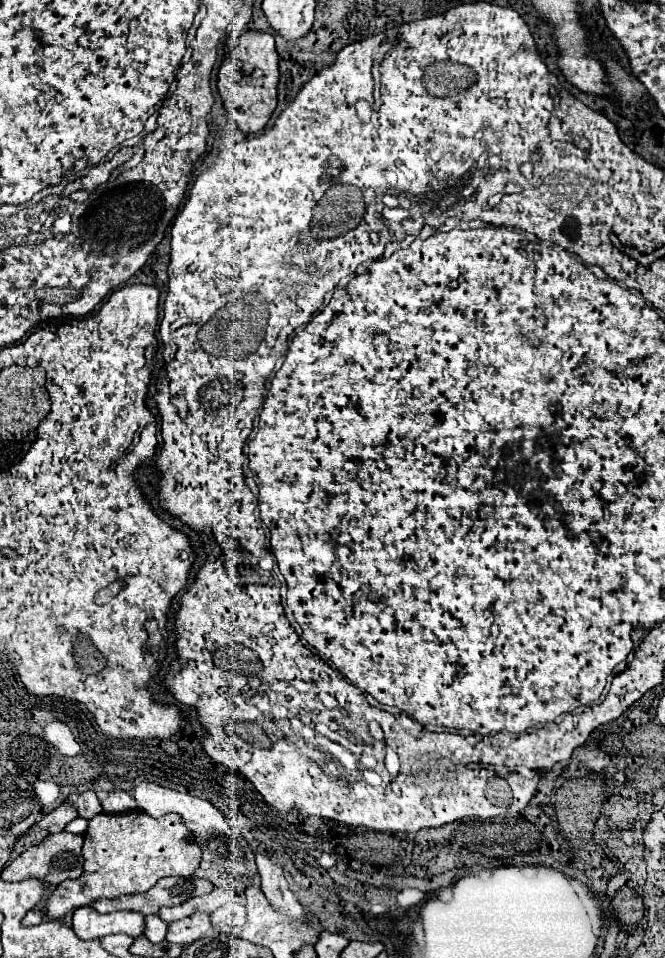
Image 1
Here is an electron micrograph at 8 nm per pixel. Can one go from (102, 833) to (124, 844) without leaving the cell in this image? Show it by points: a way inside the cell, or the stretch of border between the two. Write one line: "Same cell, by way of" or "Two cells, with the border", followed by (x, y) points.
Same cell, by way of (112, 838)

